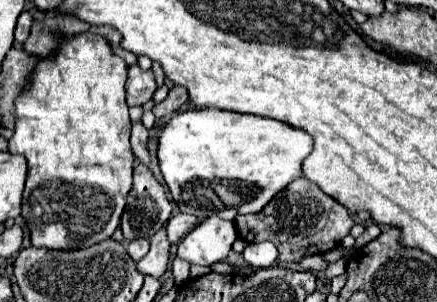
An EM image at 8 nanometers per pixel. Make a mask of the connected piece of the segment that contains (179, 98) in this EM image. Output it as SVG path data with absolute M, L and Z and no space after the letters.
M174 86L172 90L170 90L170 94L168 94L168 98L164 100L164 102L160 102L160 104L154 104L154 108L152 108L152 112L156 114L156 118L164 118L164 116L170 116L170 114L174 114L184 102L188 100L188 92L182 88L182 86Z

